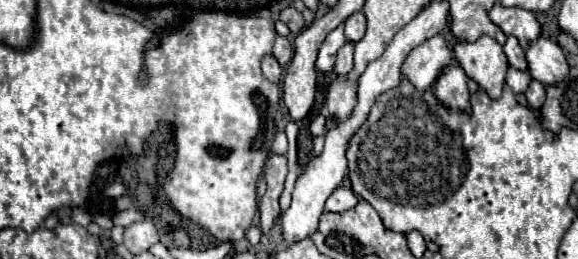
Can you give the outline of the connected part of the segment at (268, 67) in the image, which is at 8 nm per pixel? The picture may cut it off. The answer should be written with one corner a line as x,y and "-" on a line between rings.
265,56
265,58
263,58
261,68
263,68
263,74
265,74
265,78
267,78
267,80
271,80
271,82
279,84
281,74
283,74
283,68
279,66
279,62
277,62
273,56

